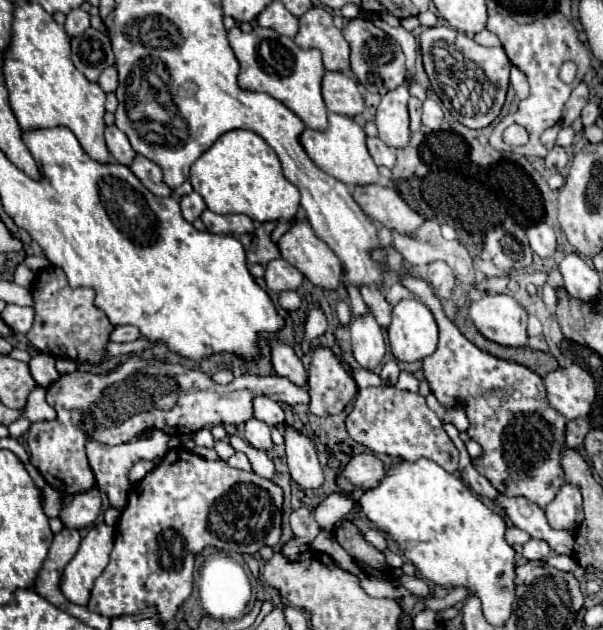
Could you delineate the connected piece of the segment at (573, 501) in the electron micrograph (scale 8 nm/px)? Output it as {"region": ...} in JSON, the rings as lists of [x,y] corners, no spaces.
{"region":[[[565,484],[555,500],[545,508],[545,514],[547,514],[547,520],[549,520],[549,526],[555,528],[555,530],[571,530],[575,526],[581,524],[581,492],[579,488],[571,486],[571,484]]]}

